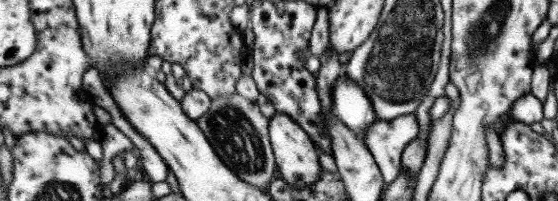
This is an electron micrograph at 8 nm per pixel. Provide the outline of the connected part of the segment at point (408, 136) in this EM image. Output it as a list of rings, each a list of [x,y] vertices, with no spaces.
[[[415,113],[395,117],[393,120],[375,120],[365,131],[363,143],[373,154],[374,160],[379,166],[380,172],[384,177],[385,183],[391,183],[396,175],[401,171],[402,153],[409,145],[409,142],[419,135],[419,124],[415,118]]]

